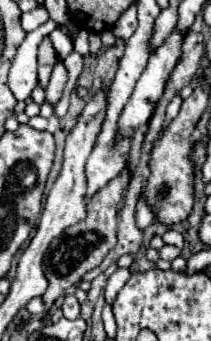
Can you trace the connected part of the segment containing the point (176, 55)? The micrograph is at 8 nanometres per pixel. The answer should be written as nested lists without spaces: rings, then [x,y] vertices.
[[[176,27],[176,29],[170,33],[170,37],[168,37],[160,47],[154,49],[154,53],[150,55],[148,65],[146,65],[142,77],[140,77],[138,83],[136,83],[136,89],[134,89],[134,93],[132,93],[132,97],[130,97],[130,101],[128,101],[128,105],[124,107],[124,111],[122,111],[122,115],[120,115],[120,121],[118,121],[118,125],[120,125],[120,135],[132,135],[140,125],[144,125],[144,123],[150,119],[150,115],[152,115],[152,111],[154,111],[154,107],[156,107],[156,101],[160,99],[160,95],[162,95],[162,91],[164,91],[166,79],[170,77],[174,65],[178,63],[178,59],[180,59],[180,55],[182,55],[182,43],[184,43],[184,33]]]

